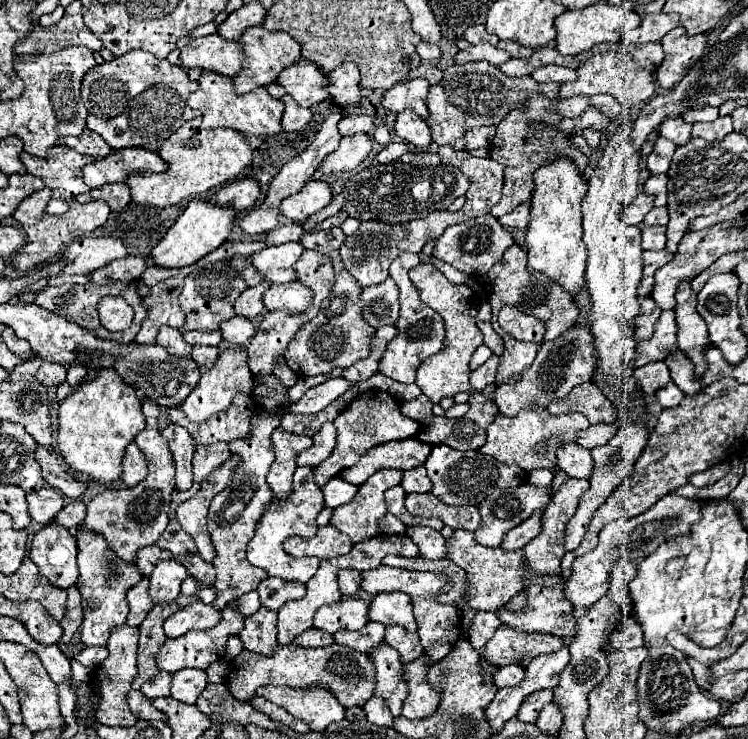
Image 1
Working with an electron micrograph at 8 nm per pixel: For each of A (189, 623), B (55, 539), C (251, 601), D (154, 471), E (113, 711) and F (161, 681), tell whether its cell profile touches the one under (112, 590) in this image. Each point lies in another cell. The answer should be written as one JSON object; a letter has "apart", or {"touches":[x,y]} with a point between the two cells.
{"A":"apart","B":{"touches":[76,557]},"C":"apart","D":{"touches":[107,543]},"E":{"touches":[112,631]},"F":"apart"}

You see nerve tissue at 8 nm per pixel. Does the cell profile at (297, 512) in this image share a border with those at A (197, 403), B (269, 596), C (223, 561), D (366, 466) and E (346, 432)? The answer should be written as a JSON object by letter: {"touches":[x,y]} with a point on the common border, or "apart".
{"A":"apart","B":{"touches":[286,579]},"C":{"touches":[252,537]},"D":"apart","E":{"touches":[315,480]}}

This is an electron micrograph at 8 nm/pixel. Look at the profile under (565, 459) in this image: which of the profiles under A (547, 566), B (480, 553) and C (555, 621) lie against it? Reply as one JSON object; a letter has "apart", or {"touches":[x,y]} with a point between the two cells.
{"A":{"touches":[578,477]},"B":"apart","C":"apart"}

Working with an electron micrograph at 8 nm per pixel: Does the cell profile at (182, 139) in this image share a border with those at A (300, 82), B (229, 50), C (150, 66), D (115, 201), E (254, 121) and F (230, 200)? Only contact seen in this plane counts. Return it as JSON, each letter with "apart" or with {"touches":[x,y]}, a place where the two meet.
{"A":"apart","B":"apart","C":{"touches":[177,128]},"D":{"touches":[129,190]},"E":{"touches":[219,127]},"F":{"touches":[230,181]}}

